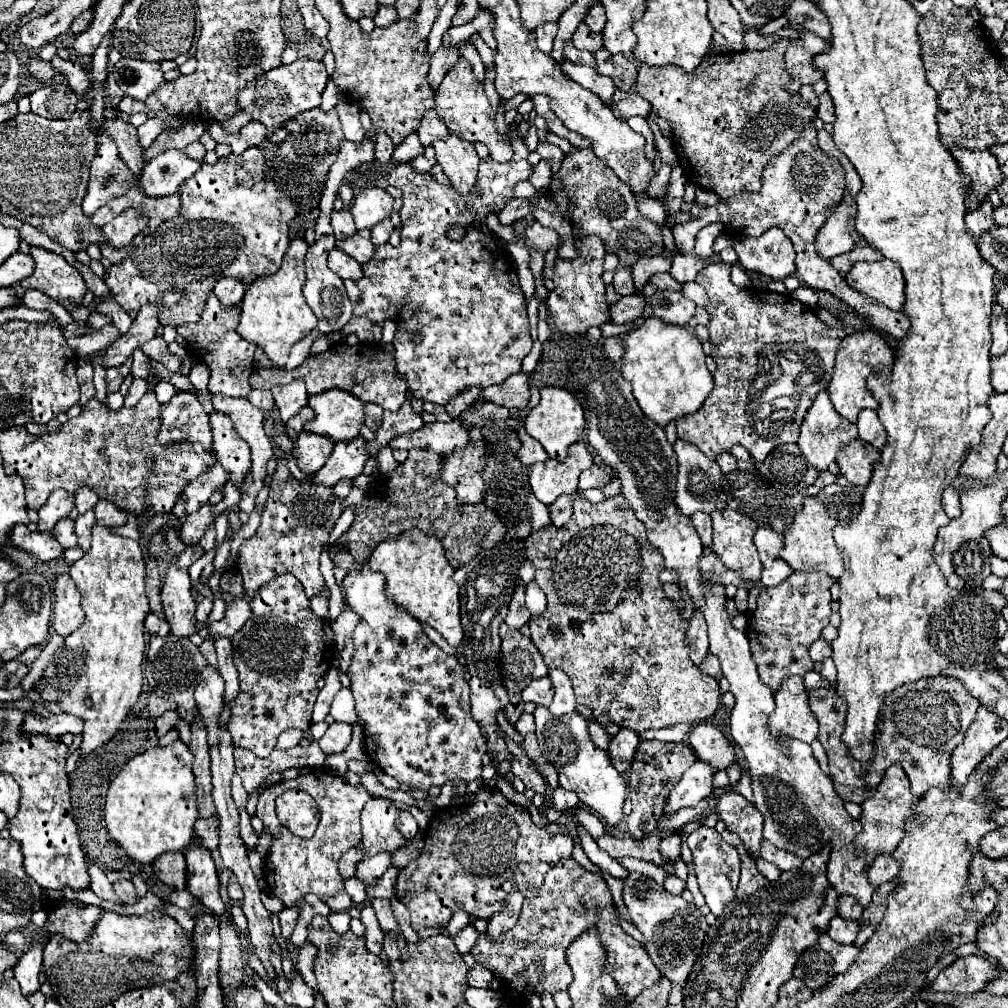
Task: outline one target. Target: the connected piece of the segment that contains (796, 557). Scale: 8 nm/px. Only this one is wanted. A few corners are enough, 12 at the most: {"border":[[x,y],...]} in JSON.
{"border":[[827,485],[803,501],[781,557],[801,573],[843,575],[833,527],[861,511],[861,491]]}

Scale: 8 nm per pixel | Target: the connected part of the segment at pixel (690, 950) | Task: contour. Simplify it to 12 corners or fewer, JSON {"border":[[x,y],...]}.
{"border":[[631,873],[623,903],[669,979],[669,1004],[701,951],[707,921],[653,877]]}

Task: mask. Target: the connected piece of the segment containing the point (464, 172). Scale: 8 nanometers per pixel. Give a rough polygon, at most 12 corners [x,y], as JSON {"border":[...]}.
{"border":[[435,141],[437,163],[459,195],[475,189],[481,161],[473,143]]}

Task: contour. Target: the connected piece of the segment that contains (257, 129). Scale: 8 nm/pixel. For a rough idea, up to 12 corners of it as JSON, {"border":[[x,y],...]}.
{"border":[[217,121],[209,133],[217,143],[231,145],[235,155],[259,147],[267,139],[267,127],[253,121],[237,133],[225,133]]}

